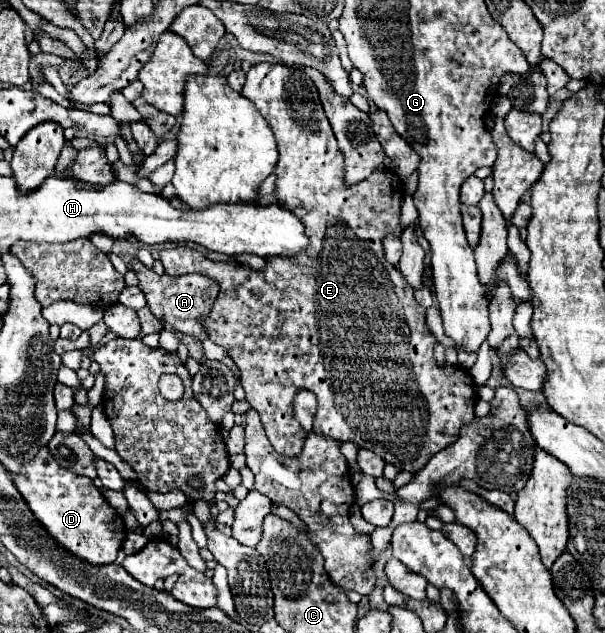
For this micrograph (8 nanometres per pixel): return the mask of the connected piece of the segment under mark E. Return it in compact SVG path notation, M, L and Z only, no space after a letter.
M257 63L247 71L241 93L255 103L275 135L279 149L279 161L273 171L277 175L277 205L289 209L303 221L309 245L297 257L267 257L265 267L255 271L239 263L209 261L181 244L159 253L165 273L203 273L221 285L219 299L215 299L209 317L205 317L205 329L209 339L225 347L227 355L239 367L247 401L259 413L277 453L295 457L303 449L305 429L295 419L293 399L301 389L307 389L317 397L317 413L313 417L315 433L343 443L351 441L359 449L377 453L385 463L395 465L397 471L415 475L435 453L457 441L459 429L465 423L475 419L477 387L469 371L463 371L459 365L443 365L439 369L433 357L435 337L427 327L425 307L415 301L413 287L405 285L401 271L383 255L381 241L387 235L399 237L403 231L399 221L403 203L401 179L391 169L385 171L382 165L370 181L361 181L353 187L345 185L343 155L337 149L337 139L313 81L299 69Z

